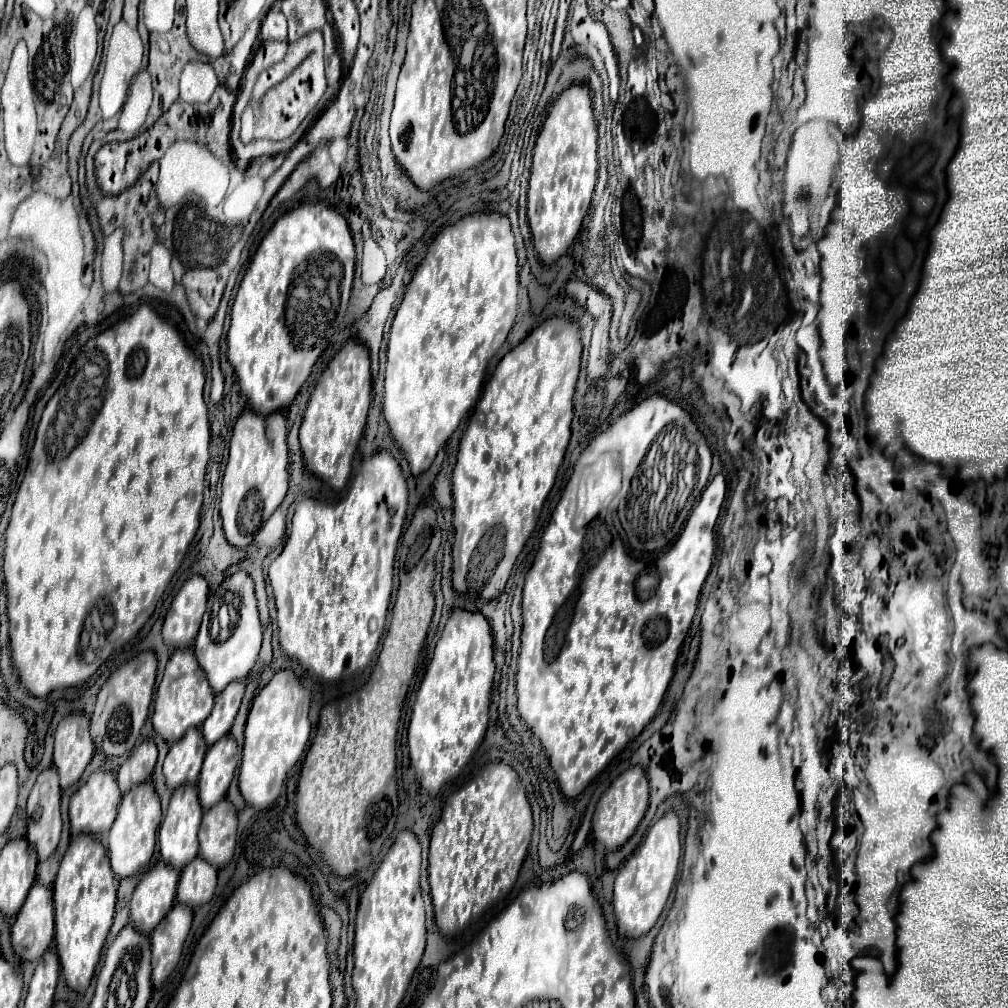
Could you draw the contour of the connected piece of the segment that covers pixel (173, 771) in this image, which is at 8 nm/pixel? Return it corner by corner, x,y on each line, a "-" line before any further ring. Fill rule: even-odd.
197,728
187,730
187,734
177,740
163,764
163,776
169,788
179,788
183,782
197,784
199,770
203,764
203,756
207,752
207,744

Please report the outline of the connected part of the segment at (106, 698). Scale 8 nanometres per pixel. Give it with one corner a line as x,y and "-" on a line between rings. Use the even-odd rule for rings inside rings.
141,652
139,656
123,662
117,670
111,672
107,682
101,686
97,694
95,712
91,718
91,738
95,742
95,756
91,764
87,766
87,774
103,768
99,764
105,762
105,758
127,758
131,748
135,746
141,726
147,720
151,696
153,696
153,684
157,674
157,658
153,652

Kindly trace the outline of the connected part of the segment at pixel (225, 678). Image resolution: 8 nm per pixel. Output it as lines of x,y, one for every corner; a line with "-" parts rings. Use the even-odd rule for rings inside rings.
237,572
237,574
233,574
233,578
225,580
225,586
231,586
229,590
237,590
239,598
241,598
237,628
233,630
233,634
225,642
213,642
213,640
207,640
201,636
197,636
197,640
195,640
197,662
199,662
199,666
203,666
207,680
211,682
211,688
215,692
225,690
225,686
229,682
241,680
251,672
251,668
255,666
259,648
261,648
261,634
263,634
263,628
261,628
259,616
257,616
257,600
255,600
255,590
253,590
251,578
243,572

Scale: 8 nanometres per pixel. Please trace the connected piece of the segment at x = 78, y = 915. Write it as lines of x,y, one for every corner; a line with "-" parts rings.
87,834
77,836
65,852
53,884
57,954
65,982
75,992
85,992
93,978
101,948
113,922
115,892
117,880
109,866
105,846
97,838
91,838

